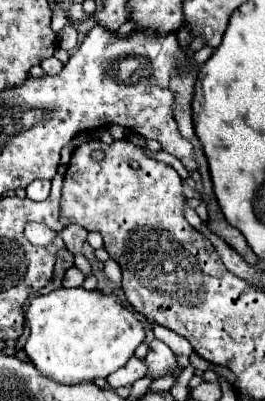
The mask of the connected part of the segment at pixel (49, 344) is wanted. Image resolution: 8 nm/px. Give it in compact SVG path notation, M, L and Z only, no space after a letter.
M58 288L36 296L26 310L26 324L30 336L26 338L24 352L40 374L60 384L82 384L106 378L124 366L144 342L142 322L116 296L104 296L84 288Z

